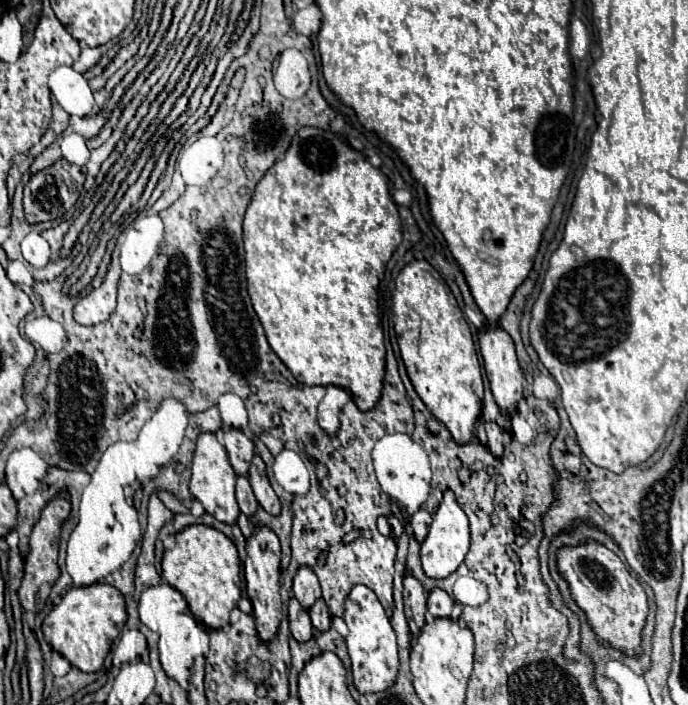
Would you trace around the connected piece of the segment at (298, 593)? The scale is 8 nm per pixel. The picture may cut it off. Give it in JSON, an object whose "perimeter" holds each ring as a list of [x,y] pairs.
{"perimeter":[[[299,567],[295,577],[293,577],[293,595],[301,601],[305,609],[309,609],[319,597],[321,597],[321,587],[317,575],[311,571],[311,567]]]}

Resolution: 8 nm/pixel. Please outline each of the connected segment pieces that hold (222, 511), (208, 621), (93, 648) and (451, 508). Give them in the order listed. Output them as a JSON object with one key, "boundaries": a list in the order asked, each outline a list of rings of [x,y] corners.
{"boundaries":[[[[205,431],[197,437],[197,447],[195,447],[195,455],[193,455],[193,475],[191,475],[189,489],[191,489],[191,495],[195,499],[199,499],[203,503],[205,511],[211,513],[217,521],[223,521],[229,525],[233,525],[237,521],[239,505],[235,499],[235,471],[229,463],[225,447],[219,443],[215,433]]],[[[193,523],[183,531],[175,533],[175,547],[165,551],[161,569],[163,579],[187,599],[193,615],[201,619],[207,627],[221,629],[229,623],[229,613],[241,597],[241,565],[235,545],[221,531],[209,525]]],[[[93,583],[89,587],[71,587],[59,605],[51,609],[51,613],[43,621],[45,641],[63,657],[69,659],[81,671],[99,671],[103,661],[119,637],[121,629],[127,621],[125,599],[119,589],[109,583]]],[[[447,489],[443,495],[443,501],[439,503],[439,507],[433,515],[431,529],[421,545],[423,569],[429,577],[435,577],[435,579],[447,577],[463,563],[467,551],[469,551],[469,519],[465,515],[465,511],[461,509],[461,505],[457,503],[455,493],[451,489]]]]}

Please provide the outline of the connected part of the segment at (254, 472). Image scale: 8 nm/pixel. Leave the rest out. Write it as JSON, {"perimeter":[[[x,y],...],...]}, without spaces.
{"perimeter":[[[255,453],[253,461],[251,461],[251,467],[249,467],[249,481],[251,481],[251,487],[255,491],[255,497],[259,501],[259,505],[271,513],[271,515],[277,515],[279,509],[281,509],[281,503],[267,479],[267,473],[265,473],[265,463],[263,459],[259,457],[259,453]]]}

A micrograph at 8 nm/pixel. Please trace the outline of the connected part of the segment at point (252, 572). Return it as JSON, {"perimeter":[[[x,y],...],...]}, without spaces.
{"perimeter":[[[265,525],[255,527],[253,535],[247,539],[247,559],[245,559],[245,579],[247,579],[247,595],[253,603],[253,615],[257,623],[257,631],[261,641],[269,641],[275,637],[279,621],[281,621],[281,599],[279,599],[279,577],[281,577],[281,549],[279,537]]]}

